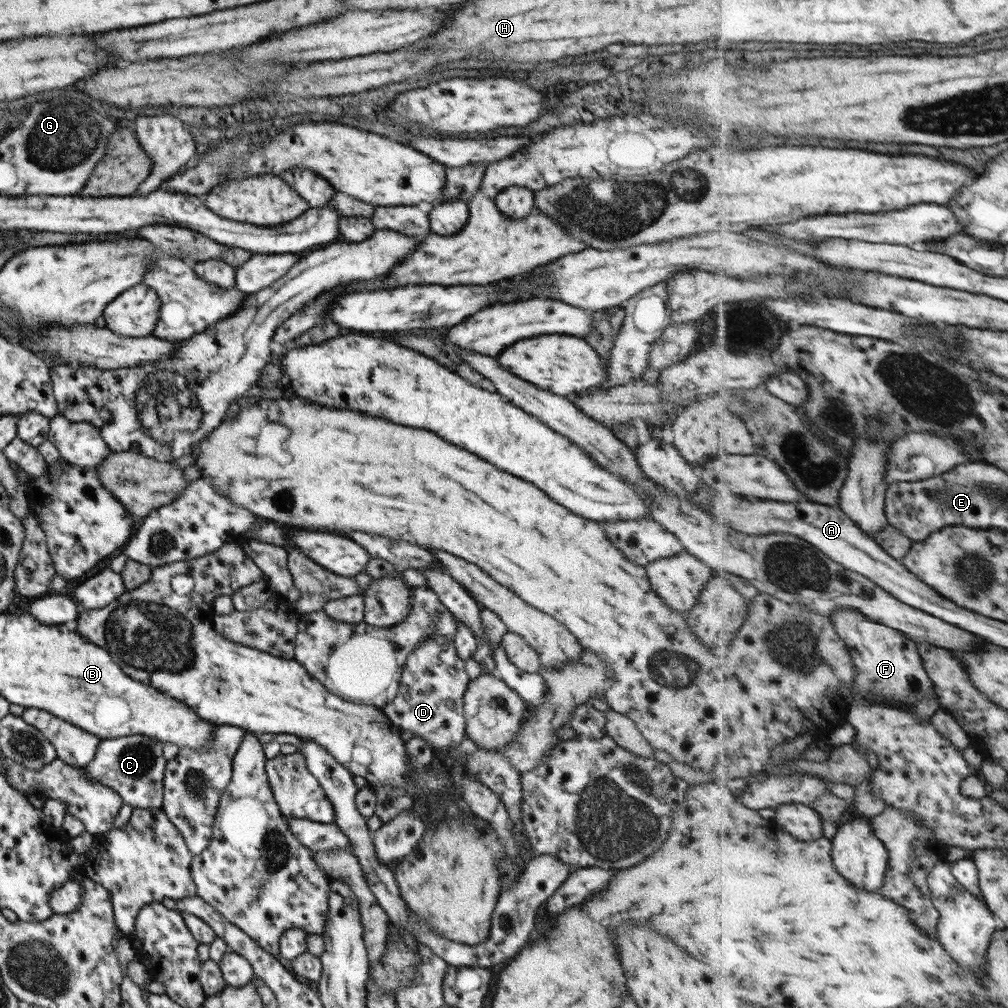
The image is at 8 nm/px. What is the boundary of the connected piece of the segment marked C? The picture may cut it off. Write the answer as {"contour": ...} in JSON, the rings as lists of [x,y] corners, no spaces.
{"contour":[[[130,734],[119,738],[101,739],[93,760],[82,768],[84,776],[113,789],[131,808],[160,808],[162,805],[162,780],[166,761],[162,755],[162,744],[151,737]]]}

